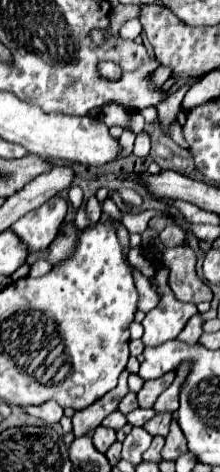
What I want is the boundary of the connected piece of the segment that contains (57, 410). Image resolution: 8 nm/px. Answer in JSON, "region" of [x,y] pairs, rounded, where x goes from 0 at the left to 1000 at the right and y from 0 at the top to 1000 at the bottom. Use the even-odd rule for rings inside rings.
{"region":[[[214,850],[214,854],[177,858],[177,862],[105,862],[105,867],[114,867],[132,879],[177,883],[177,888],[195,888],[195,892],[223,896],[223,900],[268,896],[268,888],[286,883],[286,867],[277,867],[250,850]]]}

